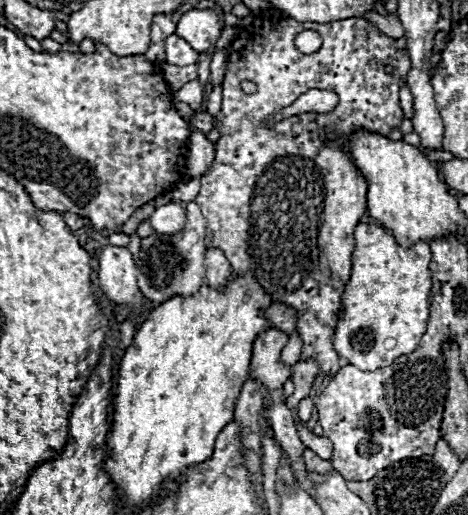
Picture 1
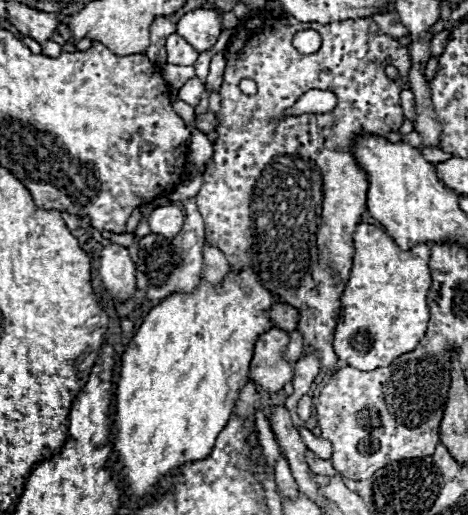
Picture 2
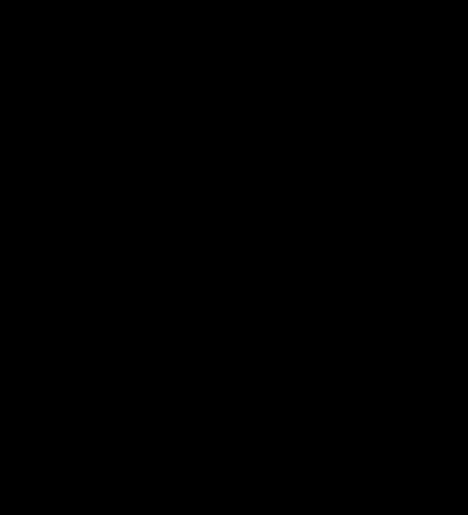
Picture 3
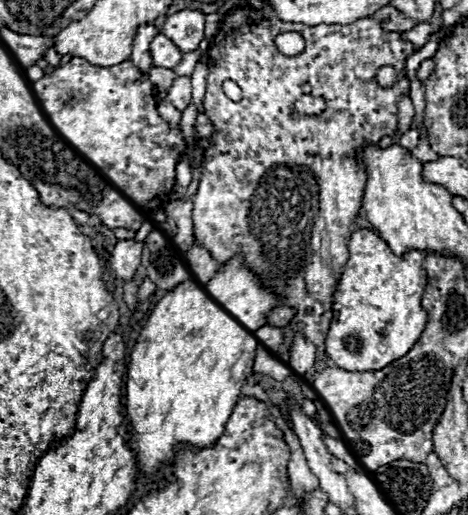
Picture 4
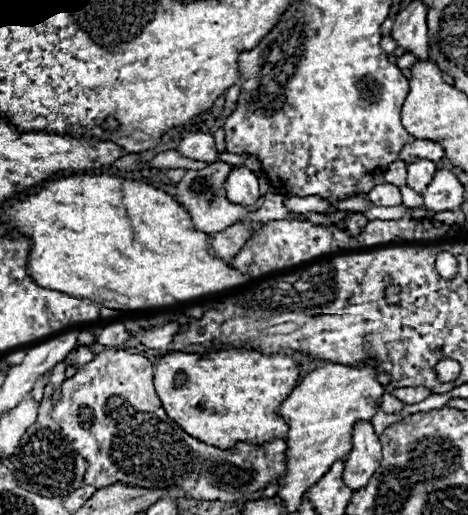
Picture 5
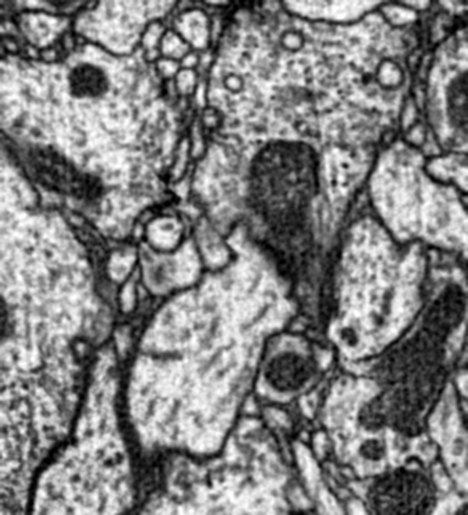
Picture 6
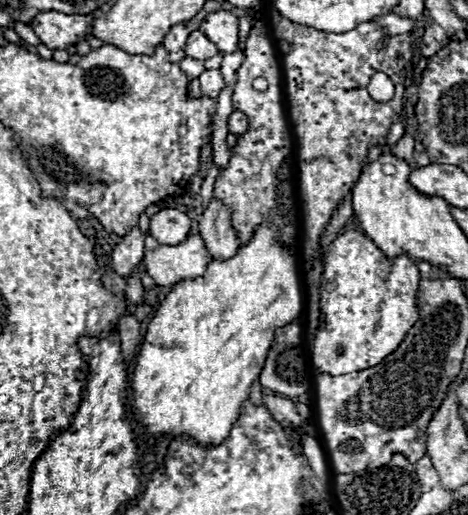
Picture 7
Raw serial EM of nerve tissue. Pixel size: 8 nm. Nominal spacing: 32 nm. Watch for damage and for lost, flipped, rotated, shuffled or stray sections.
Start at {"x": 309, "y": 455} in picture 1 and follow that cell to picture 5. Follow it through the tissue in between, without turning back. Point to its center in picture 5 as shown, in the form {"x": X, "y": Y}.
{"x": 52, "y": 468}

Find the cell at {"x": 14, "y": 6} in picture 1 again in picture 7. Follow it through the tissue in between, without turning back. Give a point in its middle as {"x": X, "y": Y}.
{"x": 58, "y": 31}

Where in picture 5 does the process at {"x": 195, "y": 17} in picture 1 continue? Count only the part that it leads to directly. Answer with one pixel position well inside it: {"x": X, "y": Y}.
{"x": 444, "y": 192}

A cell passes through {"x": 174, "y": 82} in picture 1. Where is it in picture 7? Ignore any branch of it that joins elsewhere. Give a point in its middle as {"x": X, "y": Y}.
{"x": 193, "y": 68}

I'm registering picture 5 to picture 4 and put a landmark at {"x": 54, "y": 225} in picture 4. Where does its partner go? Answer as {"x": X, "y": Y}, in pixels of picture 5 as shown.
{"x": 219, "y": 71}

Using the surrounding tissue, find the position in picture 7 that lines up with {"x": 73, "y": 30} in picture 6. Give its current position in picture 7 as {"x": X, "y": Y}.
{"x": 88, "y": 30}

